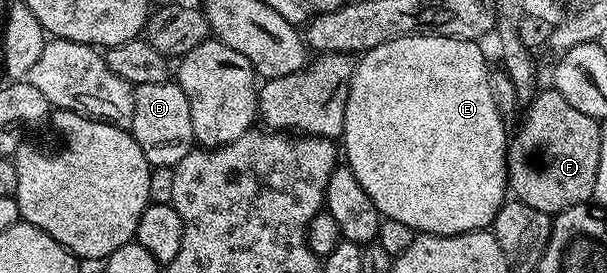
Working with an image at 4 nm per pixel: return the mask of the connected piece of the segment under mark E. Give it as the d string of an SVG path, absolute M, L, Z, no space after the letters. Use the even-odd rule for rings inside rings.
M415 34L405 35L390 42L379 44L373 50L362 53L353 67L353 78L349 81L349 95L345 109L345 133L343 158L355 172L355 180L363 184L363 192L371 196L375 208L382 219L399 220L399 224L407 224L417 234L466 234L472 230L483 230L492 227L499 208L507 201L507 183L509 181L509 165L505 163L505 155L509 153L510 135L505 134L506 119L495 104L495 96L491 96L489 75L491 66L485 63L485 54L476 41L461 38L448 38L443 35Z

